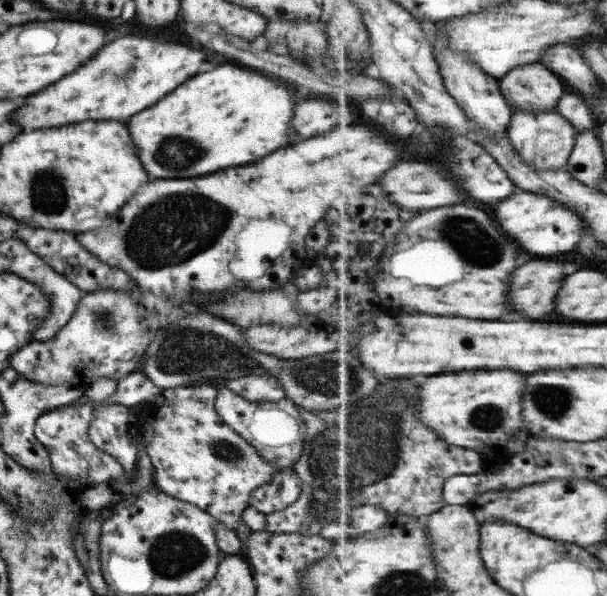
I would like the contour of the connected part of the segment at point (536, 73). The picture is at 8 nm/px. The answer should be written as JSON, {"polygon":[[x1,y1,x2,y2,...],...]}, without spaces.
{"polygon":[[541,61,516,66,500,79,500,86,513,109,556,109,564,95,564,79]]}

